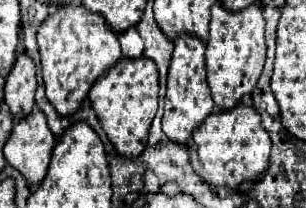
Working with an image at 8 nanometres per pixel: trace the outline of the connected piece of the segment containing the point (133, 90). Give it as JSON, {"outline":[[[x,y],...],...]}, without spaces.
{"outline":[[[121,58],[115,66],[111,66],[89,90],[89,98],[95,114],[109,140],[117,148],[119,154],[137,158],[145,144],[151,120],[157,114],[157,94],[159,94],[159,72],[157,66],[147,58]]]}

